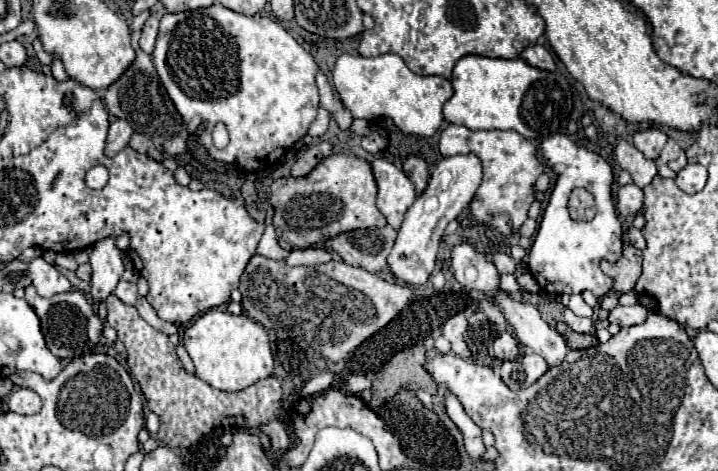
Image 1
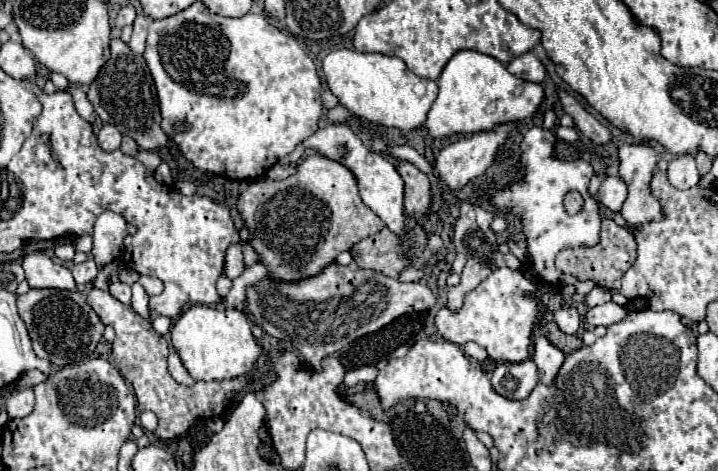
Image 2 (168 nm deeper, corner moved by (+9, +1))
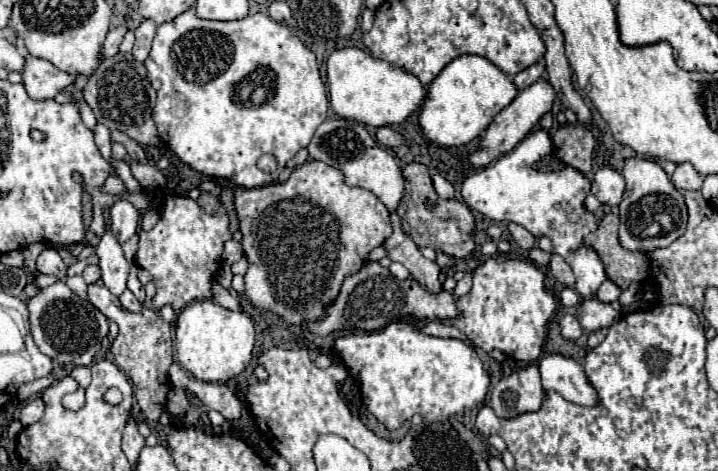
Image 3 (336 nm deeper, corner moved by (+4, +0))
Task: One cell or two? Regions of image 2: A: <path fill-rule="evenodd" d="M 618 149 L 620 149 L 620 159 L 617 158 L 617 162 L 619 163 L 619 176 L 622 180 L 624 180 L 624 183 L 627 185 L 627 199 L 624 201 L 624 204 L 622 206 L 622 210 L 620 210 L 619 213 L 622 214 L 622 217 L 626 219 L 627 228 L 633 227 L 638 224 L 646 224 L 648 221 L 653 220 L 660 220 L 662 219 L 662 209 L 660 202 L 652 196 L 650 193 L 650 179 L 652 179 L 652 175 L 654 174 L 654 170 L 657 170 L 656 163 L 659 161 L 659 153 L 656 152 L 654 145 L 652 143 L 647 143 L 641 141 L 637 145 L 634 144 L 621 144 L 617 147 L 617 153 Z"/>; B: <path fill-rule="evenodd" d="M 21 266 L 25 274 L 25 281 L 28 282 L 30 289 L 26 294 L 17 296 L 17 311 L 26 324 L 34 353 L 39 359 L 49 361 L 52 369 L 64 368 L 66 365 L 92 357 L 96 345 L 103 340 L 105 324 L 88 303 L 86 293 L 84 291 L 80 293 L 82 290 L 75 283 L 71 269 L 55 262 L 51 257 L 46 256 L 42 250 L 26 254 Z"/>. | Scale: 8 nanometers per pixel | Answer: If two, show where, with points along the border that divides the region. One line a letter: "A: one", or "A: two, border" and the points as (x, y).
A: one
B: two, border (30, 289), (54, 288), (78, 289)

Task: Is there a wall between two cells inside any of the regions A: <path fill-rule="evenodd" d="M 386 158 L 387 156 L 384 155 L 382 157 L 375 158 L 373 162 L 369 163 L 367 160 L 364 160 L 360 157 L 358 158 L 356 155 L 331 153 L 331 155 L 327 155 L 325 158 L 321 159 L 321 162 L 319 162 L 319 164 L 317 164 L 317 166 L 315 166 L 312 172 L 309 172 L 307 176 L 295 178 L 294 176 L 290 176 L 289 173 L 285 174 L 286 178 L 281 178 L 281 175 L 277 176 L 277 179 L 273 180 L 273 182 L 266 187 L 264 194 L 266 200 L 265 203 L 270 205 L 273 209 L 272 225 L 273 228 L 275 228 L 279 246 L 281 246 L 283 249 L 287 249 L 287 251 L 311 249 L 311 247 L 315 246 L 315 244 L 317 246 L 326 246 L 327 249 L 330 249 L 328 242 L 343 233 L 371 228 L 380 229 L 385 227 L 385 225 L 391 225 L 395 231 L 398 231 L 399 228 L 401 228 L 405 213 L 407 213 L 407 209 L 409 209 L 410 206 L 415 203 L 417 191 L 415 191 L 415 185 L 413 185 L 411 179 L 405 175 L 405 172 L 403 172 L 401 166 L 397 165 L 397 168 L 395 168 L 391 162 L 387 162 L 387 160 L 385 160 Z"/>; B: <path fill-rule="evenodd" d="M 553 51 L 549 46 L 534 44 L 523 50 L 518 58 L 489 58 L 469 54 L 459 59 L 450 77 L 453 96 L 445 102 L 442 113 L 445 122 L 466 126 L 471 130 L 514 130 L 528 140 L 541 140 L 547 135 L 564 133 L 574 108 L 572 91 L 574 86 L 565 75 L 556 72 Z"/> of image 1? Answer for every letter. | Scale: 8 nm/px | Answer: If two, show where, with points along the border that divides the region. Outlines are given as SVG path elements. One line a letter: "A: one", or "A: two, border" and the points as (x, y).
A: two, border (370, 163), (372, 176), (377, 188), (375, 197), (376, 207), (388, 224)
B: two, border (518, 58), (520, 57), (536, 68), (555, 72)

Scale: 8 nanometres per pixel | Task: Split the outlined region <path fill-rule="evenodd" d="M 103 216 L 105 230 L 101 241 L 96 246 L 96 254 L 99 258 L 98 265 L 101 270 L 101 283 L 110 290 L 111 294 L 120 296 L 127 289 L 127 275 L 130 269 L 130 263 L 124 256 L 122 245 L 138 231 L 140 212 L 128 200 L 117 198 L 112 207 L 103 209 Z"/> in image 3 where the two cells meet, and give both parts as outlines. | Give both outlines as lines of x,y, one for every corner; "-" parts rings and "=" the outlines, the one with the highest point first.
117,198
110,207
112,233
121,245
136,234
140,212
126,199
=
110,207
103,209
105,230
101,241
96,246
101,270
101,283
107,287
111,294
120,296
127,289
127,275
130,263
124,256
122,245
112,233

